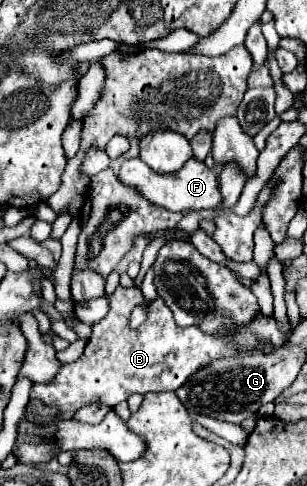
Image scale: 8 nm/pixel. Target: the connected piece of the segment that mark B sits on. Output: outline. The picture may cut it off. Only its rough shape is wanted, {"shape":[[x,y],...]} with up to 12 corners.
{"shape":[[118,286],[84,354],[30,396],[72,418],[134,392],[176,392],[212,358],[280,348],[262,312],[234,334],[174,326],[160,298]]}

